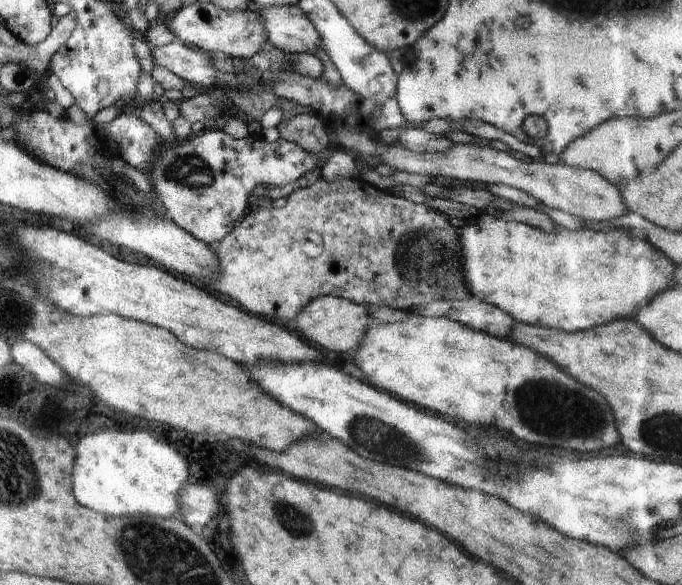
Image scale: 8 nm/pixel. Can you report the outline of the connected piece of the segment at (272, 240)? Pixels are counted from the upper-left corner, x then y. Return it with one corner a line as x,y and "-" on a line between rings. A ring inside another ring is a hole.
320,178
313,186
298,189
296,192
290,194
286,198
286,205
282,208
274,208
270,210
254,211
250,210
246,212
244,218
236,224
221,241
218,249
213,251
219,256
221,262
221,274
214,284
216,290
220,290
222,294
226,296
232,296
240,308
258,315
262,318
268,318
268,320
292,320
295,319
303,310
307,307
307,304
314,299
319,299
323,296
340,297
355,302
359,305
369,306
389,306
390,308
400,311
414,311
420,310
426,306
429,302
432,302
432,296
424,296
420,292
414,292
412,286
408,286
404,280
400,280
400,270
396,266
396,250
398,250
398,244
406,238
406,234
418,234
418,232
428,232
428,230
450,230
450,222
445,215
435,208
429,207
426,203
415,203
410,200
394,196
386,190
378,189
373,185
370,185
368,181
364,181
362,178
346,179
336,178
335,180
325,181
-
304,234
318,234
320,242
322,242
322,252
316,254
314,258
304,250
304,242
308,240

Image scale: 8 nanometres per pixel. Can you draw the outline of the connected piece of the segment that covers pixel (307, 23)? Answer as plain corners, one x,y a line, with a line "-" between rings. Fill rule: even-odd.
298,5
264,7
260,12
267,32
268,46
274,46
285,53
294,55
297,53
314,55
320,48
324,49
320,33

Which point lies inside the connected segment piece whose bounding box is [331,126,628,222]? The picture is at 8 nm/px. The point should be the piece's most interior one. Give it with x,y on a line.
581,192

